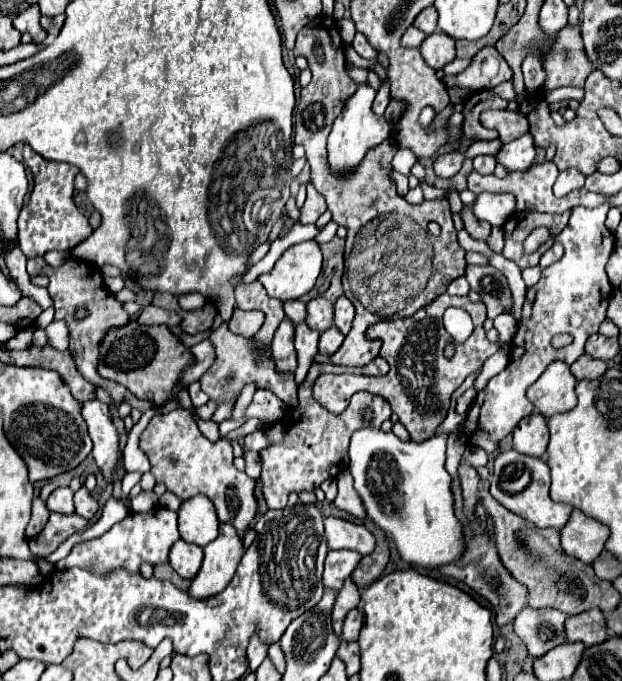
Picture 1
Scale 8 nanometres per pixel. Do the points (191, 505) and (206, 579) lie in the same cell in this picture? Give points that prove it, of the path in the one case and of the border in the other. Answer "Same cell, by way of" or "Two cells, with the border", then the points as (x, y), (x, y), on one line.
Two cells, with the border (204, 548), (209, 543), (211, 543), (211, 541), (214, 541), (218, 537), (220, 522)

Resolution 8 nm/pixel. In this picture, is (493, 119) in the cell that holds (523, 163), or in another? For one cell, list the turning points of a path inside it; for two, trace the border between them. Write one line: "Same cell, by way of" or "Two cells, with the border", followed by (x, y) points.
Two cells, with the border (503, 144), (510, 143), (512, 140), (519, 139), (520, 136), (530, 133)

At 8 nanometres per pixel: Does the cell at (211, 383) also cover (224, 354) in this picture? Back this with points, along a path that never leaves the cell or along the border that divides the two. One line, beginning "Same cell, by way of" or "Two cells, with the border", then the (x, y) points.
Same cell, by way of (224, 370)

